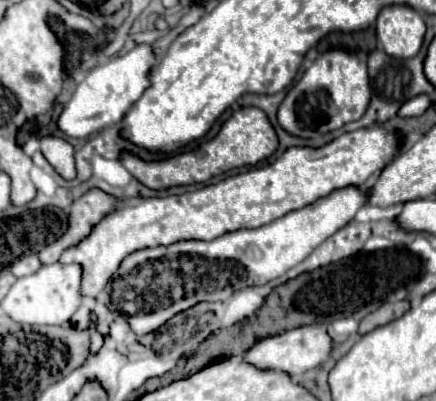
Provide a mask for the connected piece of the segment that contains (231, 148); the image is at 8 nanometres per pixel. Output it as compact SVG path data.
M243 106L231 114L231 118L221 126L219 134L211 140L199 146L199 150L189 150L183 154L175 154L165 160L153 160L145 162L133 152L121 152L121 164L147 188L161 190L169 186L181 186L181 184L197 184L205 182L211 176L217 176L225 170L239 168L239 166L253 166L265 158L269 158L277 150L277 134L269 122L269 118L263 114L263 110L253 106Z

